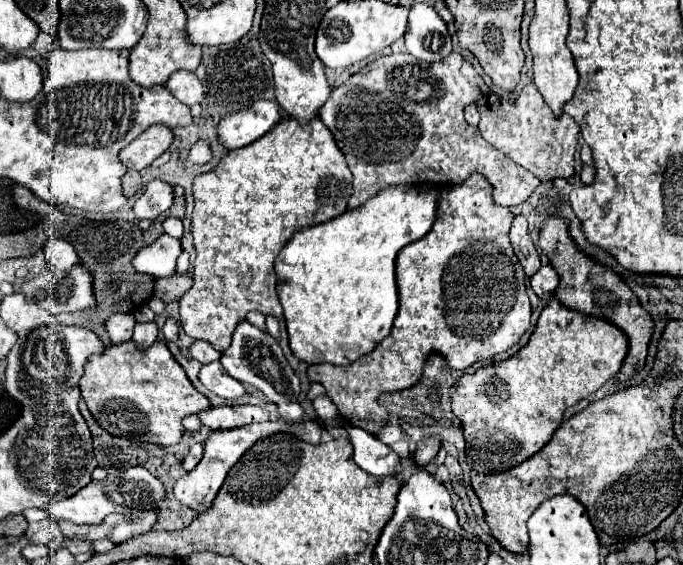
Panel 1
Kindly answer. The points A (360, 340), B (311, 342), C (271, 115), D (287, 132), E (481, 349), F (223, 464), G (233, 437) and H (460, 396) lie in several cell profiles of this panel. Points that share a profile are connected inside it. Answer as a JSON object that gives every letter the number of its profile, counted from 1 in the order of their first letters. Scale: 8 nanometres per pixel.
{"A":1,"B":1,"C":2,"D":3,"E":4,"F":5,"G":5,"H":6}

